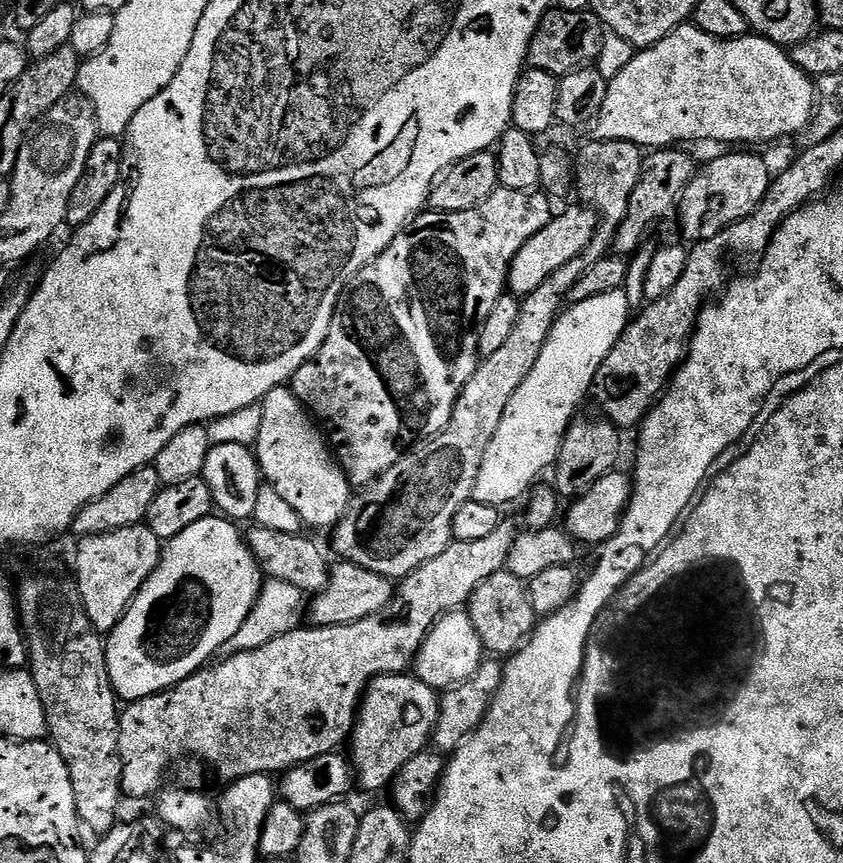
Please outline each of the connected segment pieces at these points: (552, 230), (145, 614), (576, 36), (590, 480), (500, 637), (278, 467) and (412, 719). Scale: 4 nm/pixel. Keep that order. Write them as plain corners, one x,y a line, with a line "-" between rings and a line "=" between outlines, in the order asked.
587,206
575,207
566,209
561,216
560,213
553,215
552,221
538,234
534,234
534,238
530,238
530,242
526,242
522,250
518,250
508,271
507,291
511,295
523,298
538,290
538,286
542,286
542,282
546,282
550,274
562,270
562,266
566,266
568,262
574,262
574,258
578,258
582,250
590,246
596,233
598,217
595,211
=
213,514
202,518
202,522
194,522
194,526
190,526
187,530
182,530
182,534
178,534
174,539
167,541
163,545
160,553
160,564
154,570
154,574
150,574
150,578
146,578
146,582
140,587
138,594
130,602
126,614
106,640
110,682
121,701
141,700
147,696
164,692
168,688
173,688
176,684
181,684
186,677
193,676
201,668
205,667
213,659
211,656
216,651
219,653
223,649
224,644
230,642
230,638
234,638
234,634
238,634
238,630
242,630
242,624
246,622
246,618
254,610
256,599
260,596
260,589
264,587
265,577
261,573
260,565
257,564
255,556
252,555
252,551
248,548
247,539
236,528
239,527
233,521
225,518
223,515
=
553,6
538,22
538,30
534,30
534,38
526,53
526,59
529,60
527,63
551,76
565,76
599,61
605,35
606,29
595,12
571,12
=
581,415
572,421
572,425
566,430
564,441
560,447
560,453
554,465
556,472
556,484
554,488
565,501
571,502
586,494
594,482
598,482
607,472
613,471
620,460
620,436
621,429
617,428
609,420
592,416
=
507,570
486,578
468,601
466,611
472,617
474,630
478,630
485,649
500,658
515,656
531,640
538,627
538,613
529,585
=
291,387
270,390
260,404
262,431
258,434
254,451
260,464
260,475
280,495
294,506
301,525
328,528
340,523
354,499
353,485
340,467
321,425
300,403
=
393,674
373,680
364,693
350,737
350,763
355,779
368,792
389,787
396,775
433,739
440,717
441,693
414,674

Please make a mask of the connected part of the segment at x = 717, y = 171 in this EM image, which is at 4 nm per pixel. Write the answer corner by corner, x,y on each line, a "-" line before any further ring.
732,150
729,156
720,156
697,171
696,177
686,186
680,199
678,221
688,242
709,240
722,234
739,220
752,214
762,202
766,190
772,185
773,173
760,156
751,156
748,150

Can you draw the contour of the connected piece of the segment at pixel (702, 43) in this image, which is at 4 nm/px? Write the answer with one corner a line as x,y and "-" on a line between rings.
689,22
680,25
679,28
670,33
666,38
662,38
662,42
658,42
653,48
645,48
643,50
637,51
632,57
632,61
625,66
625,68
616,75
616,77
608,82
608,89
606,90
606,102
602,102
602,110
598,114
598,118
594,122
594,132
595,139
598,140
629,140
631,144
639,144
641,149
644,150
655,150
657,148
667,148
669,146
679,145
680,140
721,140
724,144
732,144
728,146
752,146
748,144
768,144
771,140
780,140
783,136
792,136
795,132
803,133
805,129
811,125
812,117
818,107
818,88
815,83
804,73
804,71
793,62
791,55
781,45
775,44
773,40
768,39
767,36
761,36
759,34
749,34
747,36
739,36
733,40
723,40
722,38
714,38
710,34
706,34
702,30
698,30
696,25

